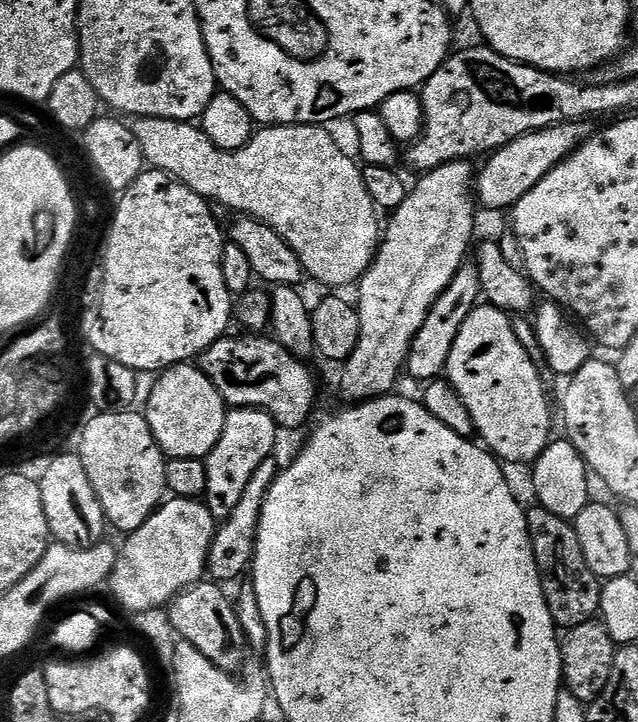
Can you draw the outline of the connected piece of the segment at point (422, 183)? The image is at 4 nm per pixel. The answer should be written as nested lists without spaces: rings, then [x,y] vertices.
[[[455,160],[440,164],[431,172],[423,173],[420,181],[411,185],[406,202],[391,213],[392,221],[382,232],[382,239],[365,267],[364,275],[358,281],[360,297],[354,300],[356,317],[360,323],[356,345],[343,361],[340,372],[340,392],[348,402],[376,400],[379,396],[389,395],[396,379],[405,371],[408,351],[411,348],[419,327],[426,320],[427,312],[436,299],[451,284],[460,267],[465,265],[464,254],[469,253],[472,240],[472,227],[476,220],[472,217],[474,208],[474,168],[468,160]]]

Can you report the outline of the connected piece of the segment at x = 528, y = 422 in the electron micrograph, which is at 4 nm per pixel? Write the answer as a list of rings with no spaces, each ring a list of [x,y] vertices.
[[[477,306],[465,318],[457,337],[454,338],[448,361],[444,366],[448,383],[462,398],[470,414],[475,435],[477,437],[480,435],[483,447],[505,465],[531,465],[544,453],[554,436],[552,433],[554,408],[553,405],[552,408],[548,405],[544,382],[536,368],[538,368],[537,361],[531,359],[515,337],[509,313],[491,306]]]

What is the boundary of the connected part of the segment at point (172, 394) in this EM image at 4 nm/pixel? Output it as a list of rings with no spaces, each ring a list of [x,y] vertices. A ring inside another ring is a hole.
[[[185,362],[174,364],[170,368],[164,369],[155,377],[156,385],[152,388],[152,393],[148,396],[148,405],[142,408],[144,416],[148,420],[150,430],[156,439],[156,445],[163,450],[168,458],[194,458],[204,460],[210,450],[214,448],[222,430],[224,429],[224,418],[226,415],[226,405],[222,394],[210,382],[210,378],[195,363]]]

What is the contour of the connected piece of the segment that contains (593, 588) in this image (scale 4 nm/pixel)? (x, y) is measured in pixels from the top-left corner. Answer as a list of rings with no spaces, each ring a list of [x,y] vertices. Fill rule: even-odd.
[[[539,506],[529,507],[527,514],[528,533],[552,620],[560,630],[582,626],[599,613],[602,581],[586,566],[586,558],[582,558],[582,548],[578,546],[578,534],[569,521]]]

